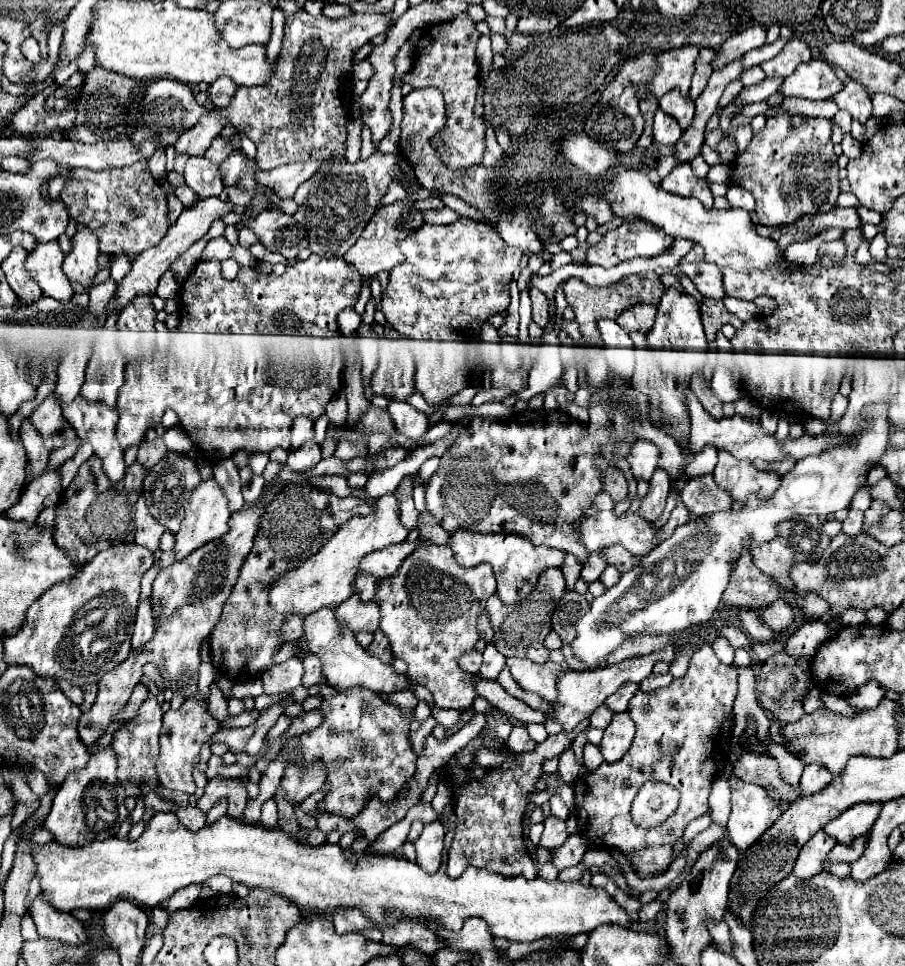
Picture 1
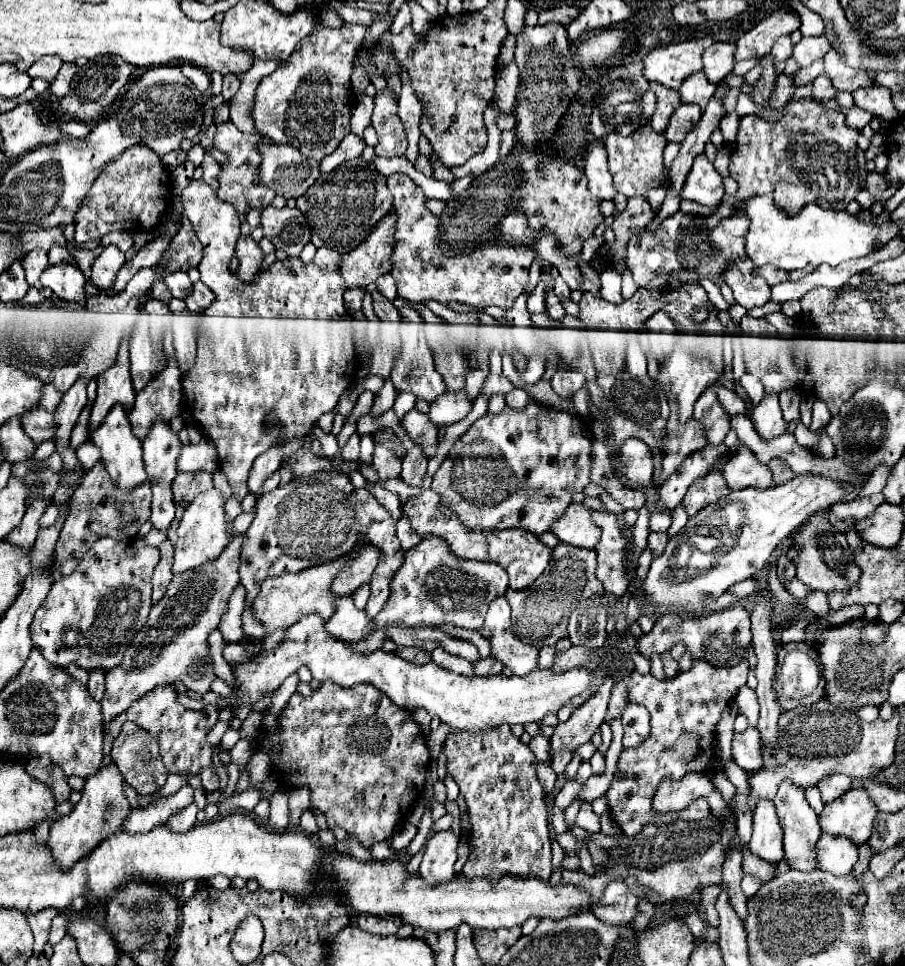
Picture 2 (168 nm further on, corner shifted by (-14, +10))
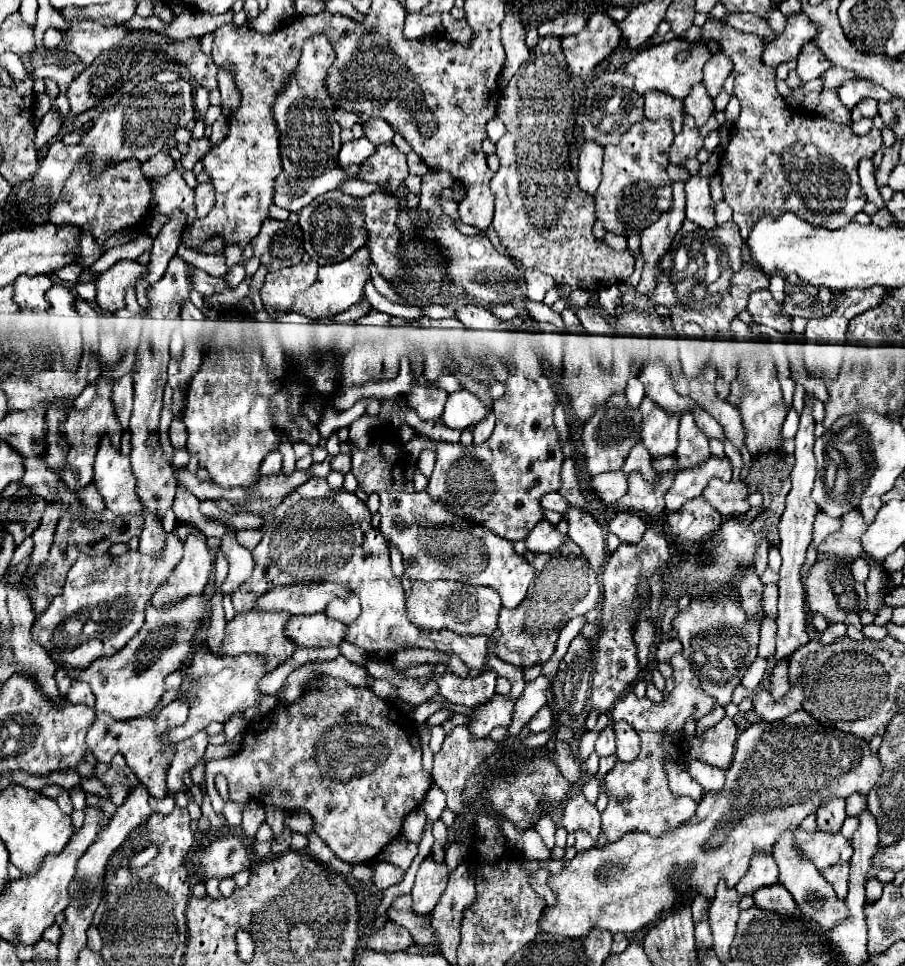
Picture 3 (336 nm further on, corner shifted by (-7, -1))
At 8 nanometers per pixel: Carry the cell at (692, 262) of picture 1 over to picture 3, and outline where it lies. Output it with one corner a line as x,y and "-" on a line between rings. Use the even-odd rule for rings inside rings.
757,291
755,295
751,295
747,311
753,315
755,323
773,327
775,331
779,331
785,337
789,337
793,333
791,317
781,311
781,305
771,297
769,291

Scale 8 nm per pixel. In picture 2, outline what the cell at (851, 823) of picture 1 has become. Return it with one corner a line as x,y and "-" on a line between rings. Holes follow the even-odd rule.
852,788
838,800
824,806
820,828
822,832
848,836
856,844
862,844
870,838
876,816
878,806
870,800
866,788

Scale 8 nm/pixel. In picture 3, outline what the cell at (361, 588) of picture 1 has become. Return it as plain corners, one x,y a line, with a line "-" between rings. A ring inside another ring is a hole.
351,593
347,599
333,599
325,607
325,615
345,625
353,623
359,617
359,599
355,599
355,593

